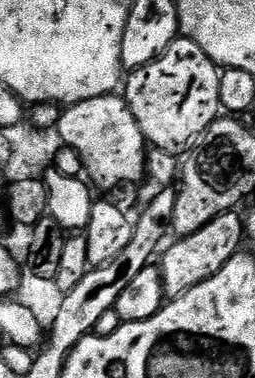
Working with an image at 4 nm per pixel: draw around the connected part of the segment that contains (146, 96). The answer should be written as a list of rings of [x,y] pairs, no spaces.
[[[179,36],[173,41],[171,48],[167,48],[167,52],[163,52],[163,56],[159,56],[154,62],[143,68],[132,71],[124,79],[125,103],[129,105],[129,111],[135,116],[145,141],[150,147],[182,152],[181,150],[187,149],[189,145],[192,147],[204,139],[211,124],[216,122],[222,113],[219,100],[221,71],[222,67],[218,66],[211,56],[207,56],[207,52],[203,52],[203,48],[199,48],[199,44],[195,44],[195,40]]]

